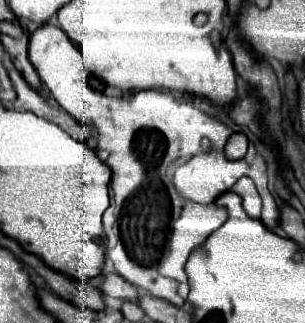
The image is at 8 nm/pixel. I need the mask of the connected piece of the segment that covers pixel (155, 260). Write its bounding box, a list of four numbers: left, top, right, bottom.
[28,23,278,307]

